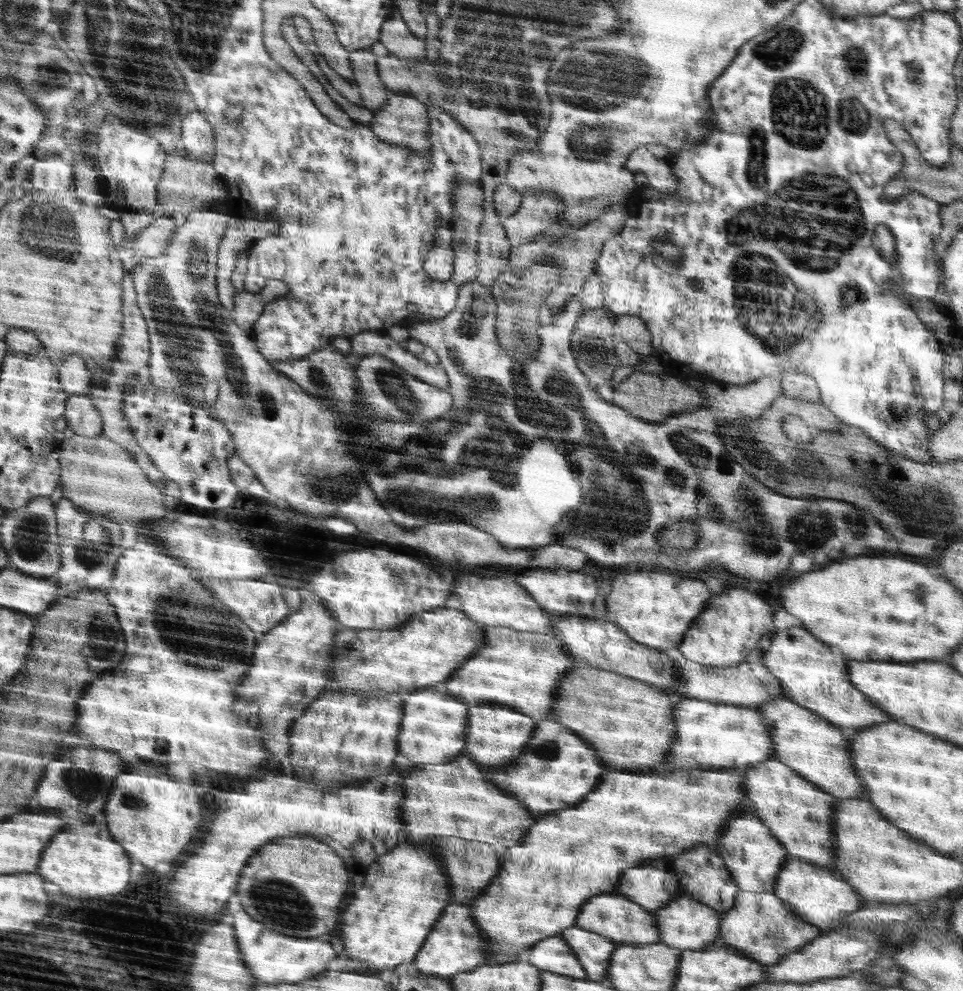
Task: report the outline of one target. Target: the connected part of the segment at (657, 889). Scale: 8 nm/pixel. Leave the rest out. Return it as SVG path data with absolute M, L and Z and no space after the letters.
M648 863L622 872L615 892L653 912L668 906L678 897L680 880L669 869L660 869Z

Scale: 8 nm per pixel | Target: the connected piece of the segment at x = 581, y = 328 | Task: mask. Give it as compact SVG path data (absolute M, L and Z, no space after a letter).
M602 309L583 310L572 336L572 351L577 367L589 378L589 384L597 389L609 384L614 371L620 366L617 352L617 328L615 322Z

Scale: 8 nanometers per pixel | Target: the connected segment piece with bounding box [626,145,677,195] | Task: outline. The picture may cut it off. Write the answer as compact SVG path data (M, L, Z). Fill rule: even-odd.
M646 145L632 150L626 168L642 178L647 177L651 186L666 194L671 195L677 189L677 178L672 174L670 162L656 158Z

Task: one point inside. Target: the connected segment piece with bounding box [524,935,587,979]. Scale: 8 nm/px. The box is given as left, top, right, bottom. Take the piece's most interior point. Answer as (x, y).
(553, 955)

